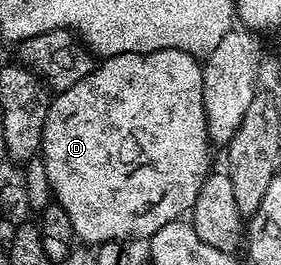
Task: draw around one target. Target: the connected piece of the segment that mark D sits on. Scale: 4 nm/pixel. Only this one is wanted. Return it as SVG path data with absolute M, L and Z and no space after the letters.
M162 49L154 53L122 53L121 55L109 55L103 61L97 62L88 75L82 76L76 84L71 85L65 91L59 92L49 102L48 116L42 129L42 141L39 154L46 167L46 177L50 179L50 189L54 203L61 206L70 217L72 234L81 244L99 245L102 243L115 243L124 239L147 240L162 225L175 223L183 213L191 212L195 205L195 199L203 187L204 180L210 174L208 167L208 126L206 125L206 113L202 101L202 63L197 56L190 53L182 53L178 49Z

